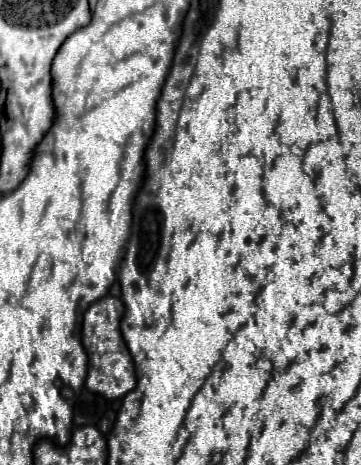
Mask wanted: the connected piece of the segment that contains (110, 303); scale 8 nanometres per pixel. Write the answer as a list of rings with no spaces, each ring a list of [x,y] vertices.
[[[104,296],[90,304],[90,308],[84,314],[82,320],[82,346],[88,354],[88,376],[86,376],[86,388],[102,394],[106,398],[122,398],[132,388],[136,388],[136,372],[134,362],[128,352],[128,346],[124,344],[122,332],[120,332],[120,318],[124,314],[124,304],[120,298]]]

